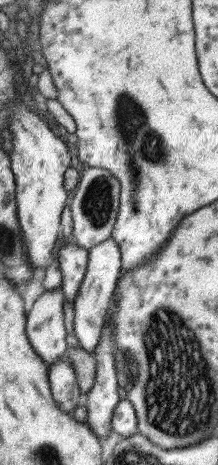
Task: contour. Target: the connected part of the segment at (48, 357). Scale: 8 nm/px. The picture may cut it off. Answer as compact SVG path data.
M61 288L45 290L40 296L36 298L30 311L25 314L25 333L34 349L36 356L44 361L46 368L52 365L54 361L63 357L64 350L66 350L66 332L64 331L64 320L62 308L64 308L64 295Z

